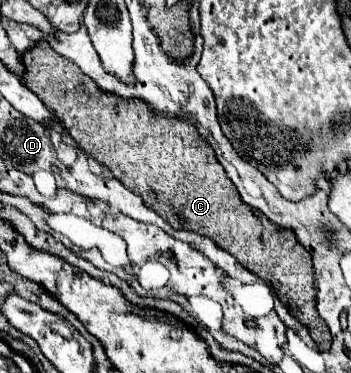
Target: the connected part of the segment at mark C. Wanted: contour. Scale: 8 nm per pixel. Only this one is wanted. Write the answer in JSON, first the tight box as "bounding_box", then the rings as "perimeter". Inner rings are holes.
{"bounding_box":[23,42,331,352],"perimeter":[[[39,42],[33,50],[25,52],[23,60],[27,66],[27,74],[23,76],[25,86],[29,86],[29,90],[33,90],[41,98],[41,102],[57,116],[57,120],[65,126],[69,136],[85,154],[93,156],[97,162],[109,168],[131,192],[143,198],[145,206],[153,208],[175,230],[189,230],[211,238],[219,248],[233,254],[249,272],[253,272],[259,278],[269,278],[269,282],[273,282],[275,286],[275,294],[279,296],[279,300],[297,320],[301,320],[309,328],[309,334],[315,340],[317,348],[321,352],[331,348],[329,328],[319,318],[315,308],[311,254],[295,240],[293,230],[279,228],[265,214],[241,202],[237,188],[227,178],[223,166],[215,160],[211,146],[199,136],[197,128],[189,120],[165,116],[153,118],[145,102],[127,102],[113,94],[101,92],[95,84],[85,84],[85,74],[77,66],[73,66],[73,62],[55,54],[47,42]]]}

